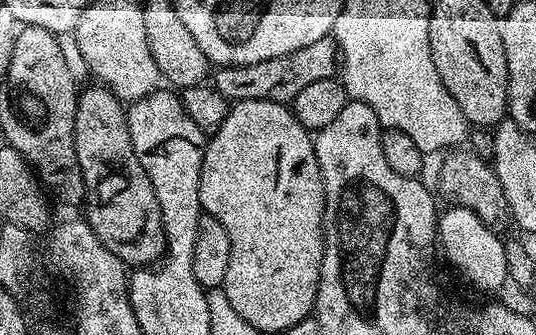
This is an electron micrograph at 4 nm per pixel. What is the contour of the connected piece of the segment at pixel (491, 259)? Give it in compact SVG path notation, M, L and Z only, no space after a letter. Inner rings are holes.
M458 206L448 207L448 212L445 211L439 218L439 230L437 233L437 244L447 255L447 260L472 284L475 288L480 288L483 292L495 292L503 283L508 283L508 273L506 266L504 237L498 236L496 229L492 225L487 224L476 212L469 208L461 208Z

